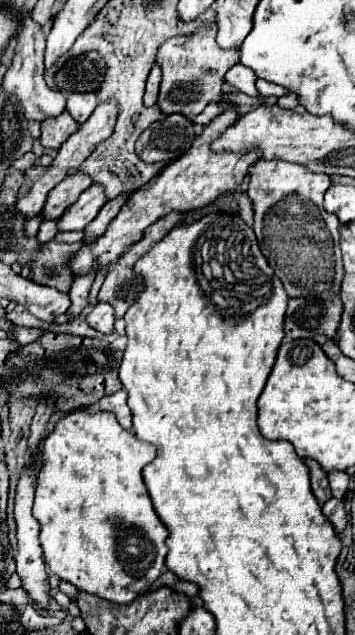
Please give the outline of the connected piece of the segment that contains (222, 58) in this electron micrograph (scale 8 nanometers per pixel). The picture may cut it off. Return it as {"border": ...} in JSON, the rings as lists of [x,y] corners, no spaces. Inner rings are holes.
{"border":[[[208,25],[198,29],[188,37],[174,37],[160,45],[156,63],[162,69],[162,83],[158,95],[158,107],[164,115],[182,113],[188,119],[194,119],[202,109],[220,97],[224,73],[238,63],[238,49],[220,49],[216,45],[216,27]]]}

